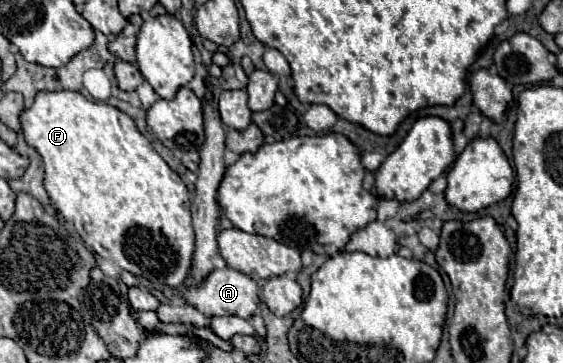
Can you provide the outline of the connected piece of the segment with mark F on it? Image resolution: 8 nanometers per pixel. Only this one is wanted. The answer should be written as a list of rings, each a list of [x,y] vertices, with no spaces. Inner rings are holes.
[[[54,90],[38,92],[34,104],[20,114],[20,122],[26,144],[42,156],[44,188],[52,204],[76,228],[88,250],[154,284],[180,286],[186,280],[194,250],[188,188],[138,132],[130,116],[106,102],[88,100],[80,92]]]

